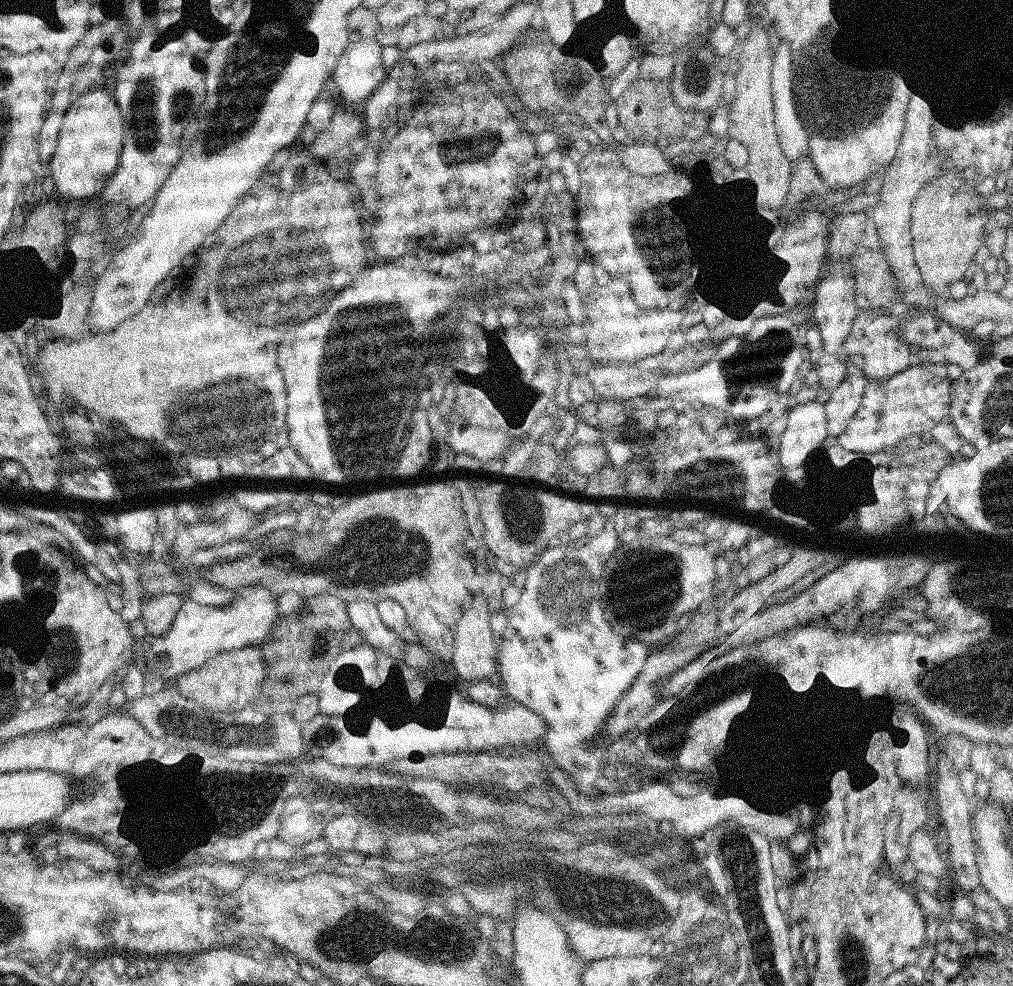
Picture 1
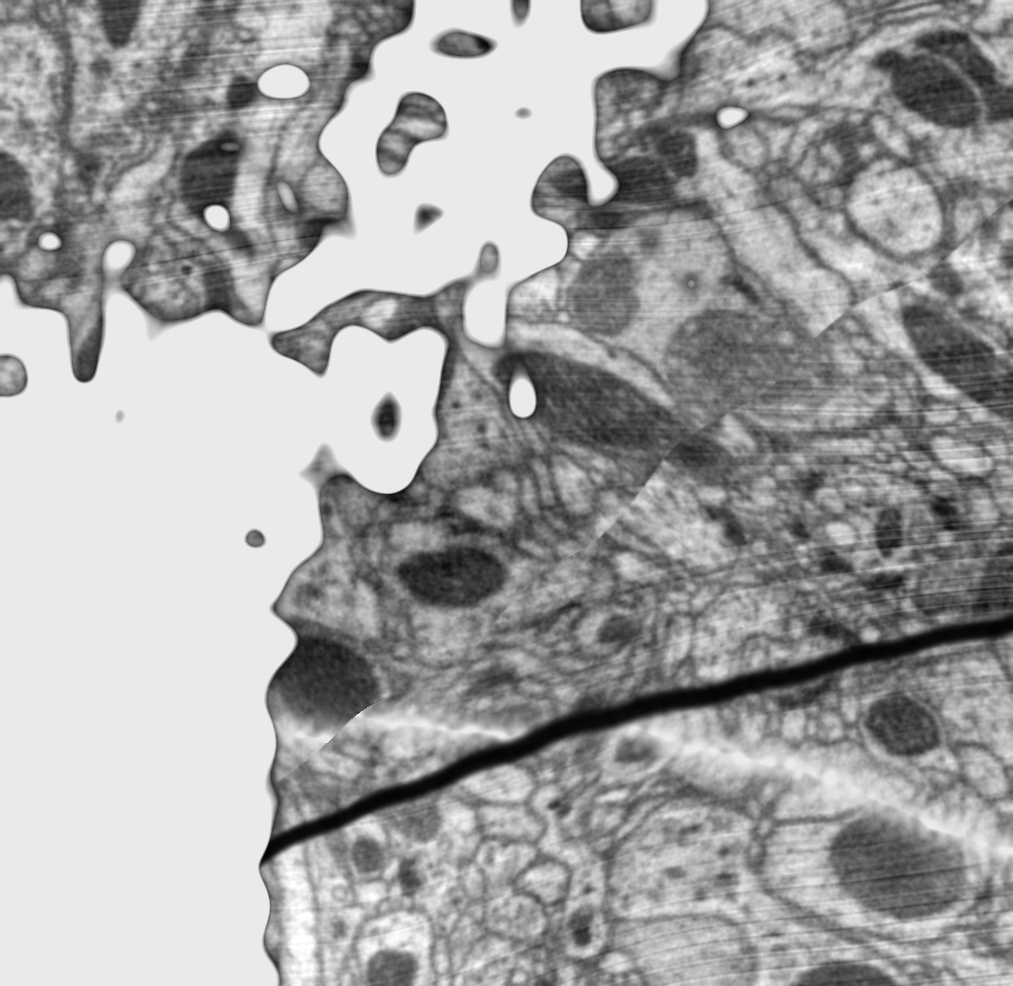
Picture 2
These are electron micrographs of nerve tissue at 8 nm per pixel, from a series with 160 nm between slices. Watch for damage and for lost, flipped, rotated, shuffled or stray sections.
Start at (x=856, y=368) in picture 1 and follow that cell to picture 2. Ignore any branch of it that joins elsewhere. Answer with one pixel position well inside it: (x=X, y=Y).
(x=515, y=821)

